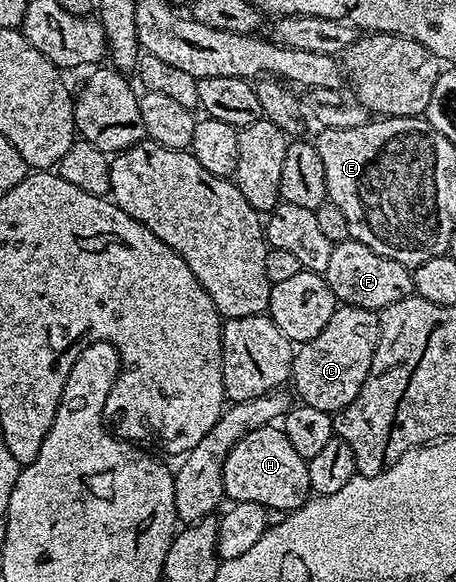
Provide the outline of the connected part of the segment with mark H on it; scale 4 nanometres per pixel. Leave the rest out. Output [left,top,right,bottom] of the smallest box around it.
[222,427,311,514]

